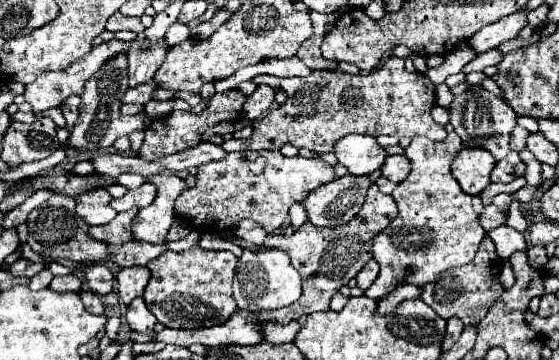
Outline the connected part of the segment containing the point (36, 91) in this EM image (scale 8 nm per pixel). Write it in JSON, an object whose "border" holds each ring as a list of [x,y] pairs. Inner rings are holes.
{"border":[[[116,39],[104,41],[104,43],[96,45],[96,47],[92,47],[92,51],[90,51],[86,57],[74,61],[74,63],[72,63],[70,67],[66,67],[64,71],[42,73],[36,81],[32,81],[30,85],[26,85],[24,97],[26,97],[26,101],[32,105],[32,111],[44,111],[44,109],[50,109],[50,107],[58,107],[68,95],[82,95],[84,81],[90,79],[90,77],[100,69],[100,65],[102,65],[106,59],[110,59],[110,57],[114,57],[116,53],[122,53],[122,51],[128,51],[128,43],[116,41]]]}

